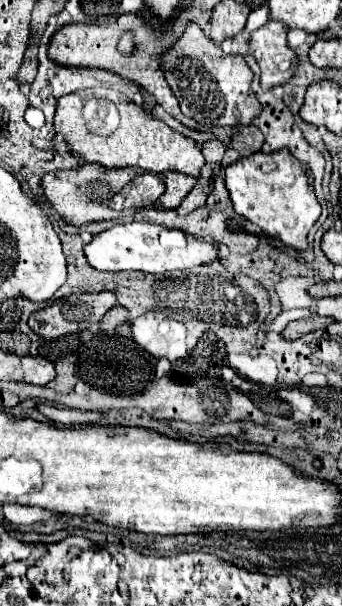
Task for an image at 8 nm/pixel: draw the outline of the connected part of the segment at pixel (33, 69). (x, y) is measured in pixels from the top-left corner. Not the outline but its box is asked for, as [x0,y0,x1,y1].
[18,61,38,85]

